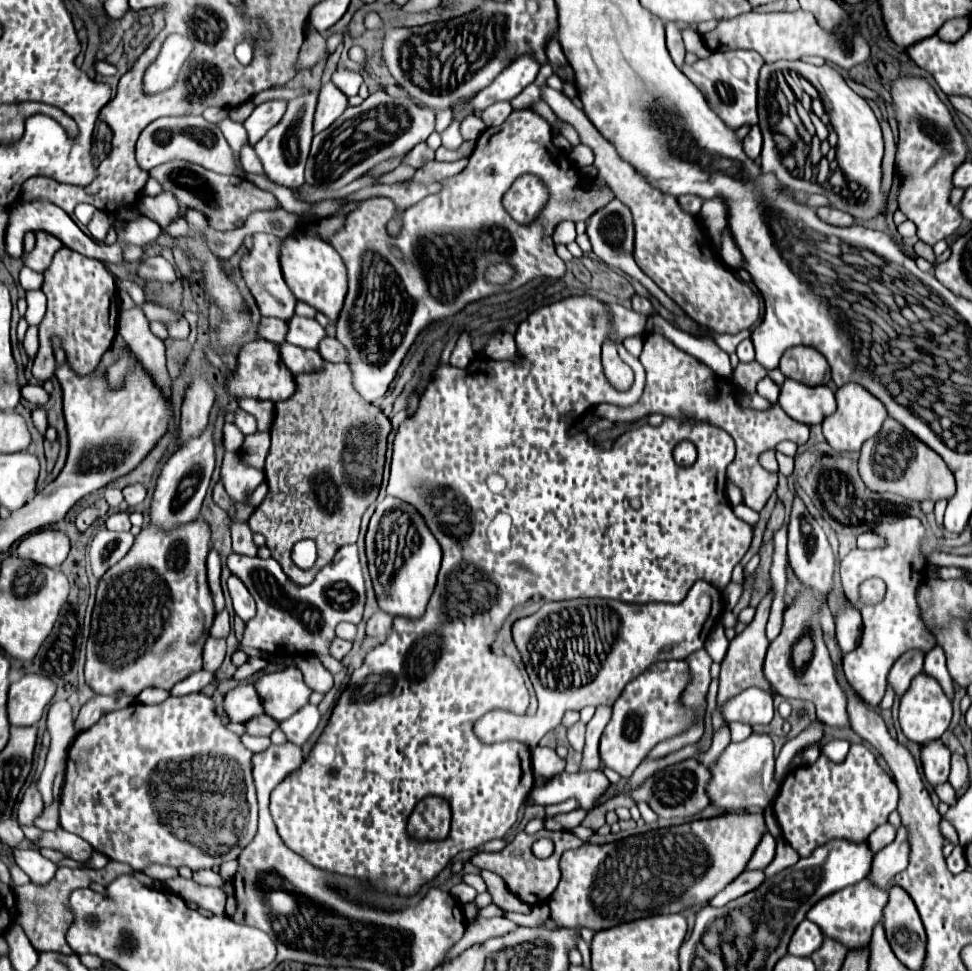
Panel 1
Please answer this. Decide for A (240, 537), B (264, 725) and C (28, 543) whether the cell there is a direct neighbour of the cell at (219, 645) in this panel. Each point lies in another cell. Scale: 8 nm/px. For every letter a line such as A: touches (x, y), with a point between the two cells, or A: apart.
A: apart
B: apart
C: apart

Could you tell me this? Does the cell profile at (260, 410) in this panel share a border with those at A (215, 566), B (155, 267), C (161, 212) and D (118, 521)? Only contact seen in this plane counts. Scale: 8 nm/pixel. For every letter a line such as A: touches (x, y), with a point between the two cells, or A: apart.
A: apart
B: apart
C: apart
D: apart

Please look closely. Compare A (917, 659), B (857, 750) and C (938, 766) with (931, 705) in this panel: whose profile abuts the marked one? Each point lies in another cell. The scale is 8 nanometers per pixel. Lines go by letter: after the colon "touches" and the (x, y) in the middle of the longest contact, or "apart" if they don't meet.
A: touches (910, 684)
B: apart
C: touches (930, 740)

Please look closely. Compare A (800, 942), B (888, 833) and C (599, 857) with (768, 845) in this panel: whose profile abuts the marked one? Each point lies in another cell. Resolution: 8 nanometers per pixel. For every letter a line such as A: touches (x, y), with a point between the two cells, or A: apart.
A: apart
B: apart
C: touches (754, 850)

